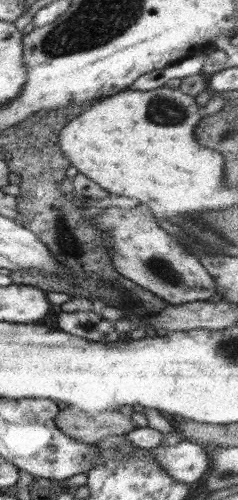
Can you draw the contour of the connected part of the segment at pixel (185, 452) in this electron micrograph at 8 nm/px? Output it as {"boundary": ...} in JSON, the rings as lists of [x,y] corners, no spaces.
{"boundary":[[[176,442],[174,446],[150,449],[156,461],[168,471],[172,479],[191,484],[197,483],[210,470],[210,449],[204,448],[195,442]]]}

